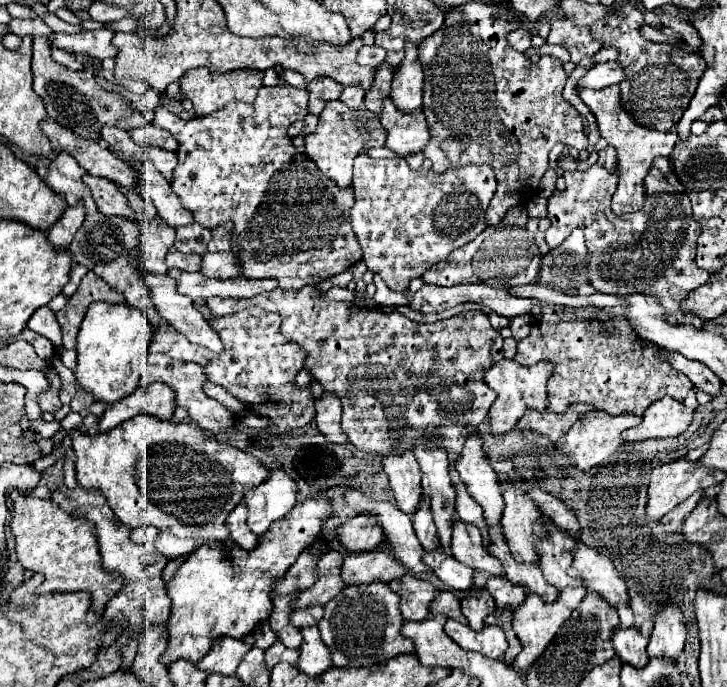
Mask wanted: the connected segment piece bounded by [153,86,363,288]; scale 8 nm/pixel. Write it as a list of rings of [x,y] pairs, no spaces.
[[[263,86],[263,88],[259,88],[259,94],[257,94],[257,98],[255,98],[253,104],[229,102],[227,106],[219,108],[211,116],[197,116],[197,118],[193,118],[189,122],[181,120],[179,116],[171,114],[167,108],[159,106],[155,110],[155,120],[153,120],[155,126],[169,130],[177,138],[177,142],[179,142],[179,150],[177,150],[179,164],[173,170],[171,190],[181,198],[183,206],[193,214],[193,218],[195,218],[197,224],[203,224],[205,228],[215,228],[215,226],[219,226],[223,222],[233,222],[234,229],[231,244],[233,244],[235,256],[239,256],[239,260],[243,260],[243,274],[247,278],[273,278],[273,280],[279,280],[279,288],[303,288],[307,284],[319,284],[321,280],[327,280],[327,278],[331,278],[335,274],[341,274],[349,266],[357,264],[361,260],[361,256],[363,256],[361,254],[361,248],[359,248],[359,242],[355,240],[355,234],[351,230],[349,210],[351,210],[351,204],[353,204],[353,188],[351,186],[339,188],[331,178],[323,176],[315,168],[315,164],[311,160],[303,160],[305,156],[299,156],[297,154],[295,146],[291,144],[291,138],[287,136],[287,128],[295,120],[301,120],[305,116],[307,116],[307,90],[293,88],[293,86]]]

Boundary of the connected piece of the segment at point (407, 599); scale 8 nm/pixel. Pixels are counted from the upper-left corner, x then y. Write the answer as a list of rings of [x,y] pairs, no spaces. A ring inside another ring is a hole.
[[[403,576],[391,580],[389,586],[401,594],[401,614],[405,620],[423,620],[429,616],[429,604],[435,598],[433,584],[419,576]]]

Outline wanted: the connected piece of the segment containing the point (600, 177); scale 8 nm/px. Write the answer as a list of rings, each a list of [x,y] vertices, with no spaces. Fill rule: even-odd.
[[[593,164],[585,172],[565,172],[563,178],[567,188],[563,192],[553,192],[547,202],[547,216],[551,220],[551,228],[545,232],[547,244],[557,248],[573,228],[581,228],[589,254],[589,282],[597,292],[615,296],[643,292],[655,296],[679,323],[689,323],[701,330],[703,321],[693,311],[679,308],[689,292],[705,284],[709,278],[709,272],[695,262],[701,226],[695,220],[689,220],[693,218],[689,196],[675,186],[671,186],[669,192],[669,184],[663,176],[663,186],[655,186],[655,200],[645,200],[645,206],[631,216],[615,216],[611,212],[611,196],[617,186],[617,174],[617,170],[607,170],[601,164]],[[627,218],[653,220],[643,220],[641,228],[631,232],[627,230]]]

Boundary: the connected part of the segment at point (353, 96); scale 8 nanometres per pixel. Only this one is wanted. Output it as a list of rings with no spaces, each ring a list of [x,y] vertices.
[[[353,84],[353,86],[347,86],[347,88],[343,90],[341,102],[345,102],[345,104],[351,106],[351,108],[359,108],[359,106],[363,106],[363,96],[365,96],[365,90],[363,90],[361,86]]]

